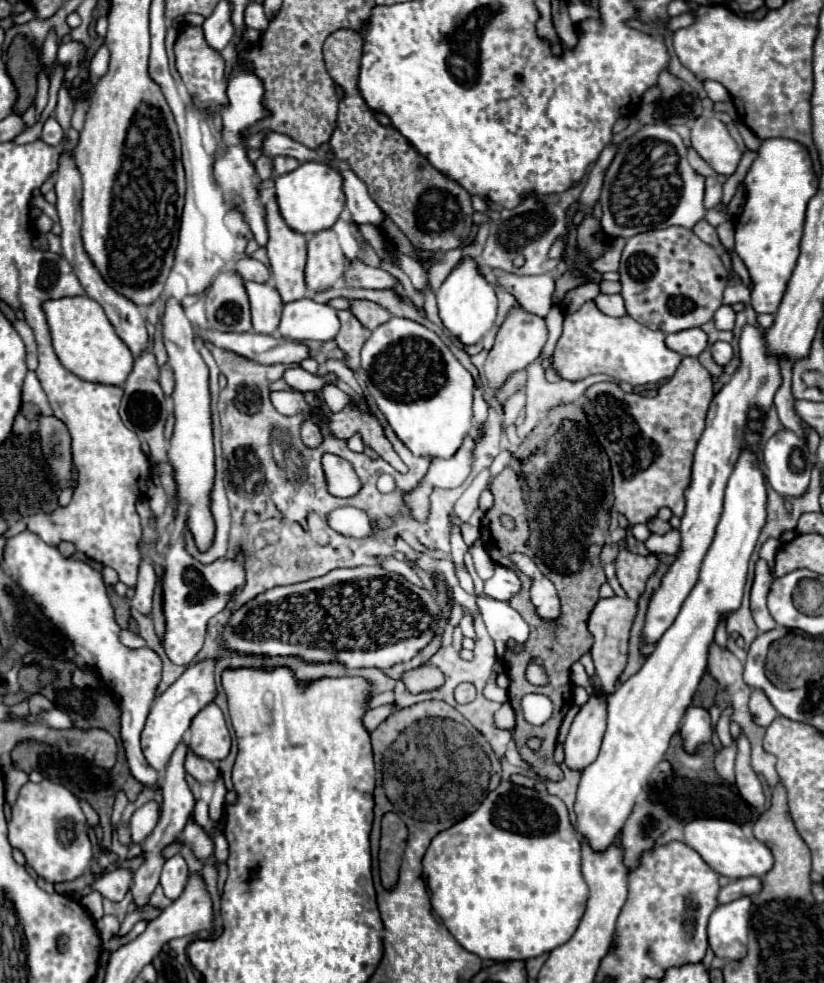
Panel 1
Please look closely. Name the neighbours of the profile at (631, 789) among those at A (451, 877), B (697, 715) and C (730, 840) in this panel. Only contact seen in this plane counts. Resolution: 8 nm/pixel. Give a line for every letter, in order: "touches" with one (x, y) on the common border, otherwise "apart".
A: touches (576, 829)
B: touches (683, 718)
C: apart

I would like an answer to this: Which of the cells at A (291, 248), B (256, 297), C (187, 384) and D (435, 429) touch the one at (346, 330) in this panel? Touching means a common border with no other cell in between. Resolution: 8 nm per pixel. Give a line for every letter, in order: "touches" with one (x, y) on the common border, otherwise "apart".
A: apart
B: apart
C: apart
D: touches (360, 353)

